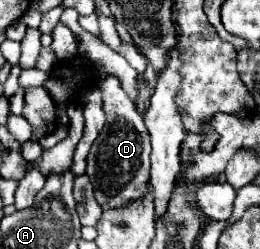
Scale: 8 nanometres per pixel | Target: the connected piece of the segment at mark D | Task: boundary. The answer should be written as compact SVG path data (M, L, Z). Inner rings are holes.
M108 75L98 83L98 87L102 91L106 125L100 131L98 139L92 143L86 171L94 185L96 201L100 203L100 207L112 209L126 205L130 199L146 195L148 191L146 181L150 177L150 141L148 141L148 129L144 129L144 119L140 117L140 113L136 113L134 103L128 101L124 89L120 89L120 79Z

